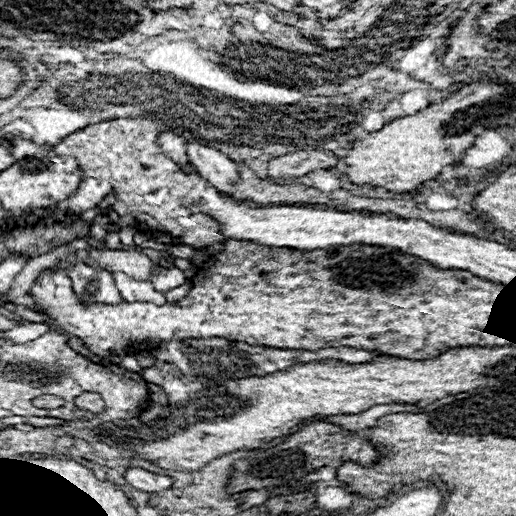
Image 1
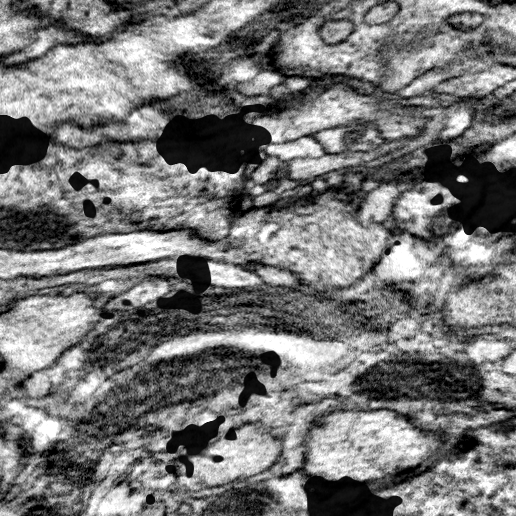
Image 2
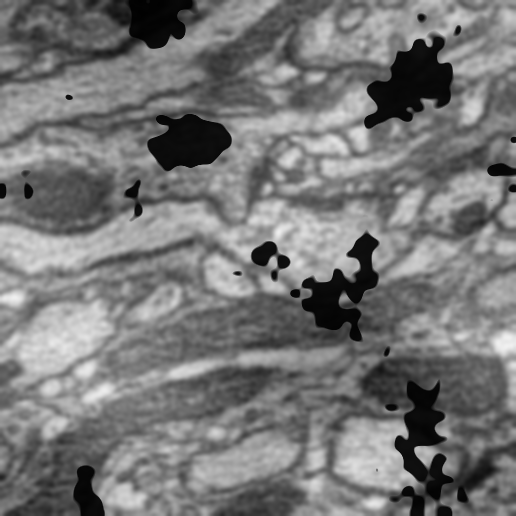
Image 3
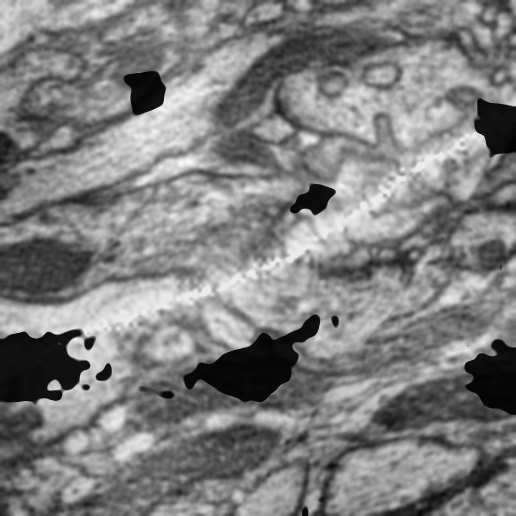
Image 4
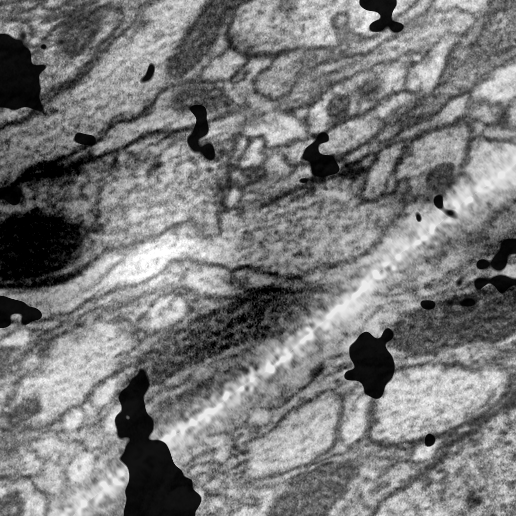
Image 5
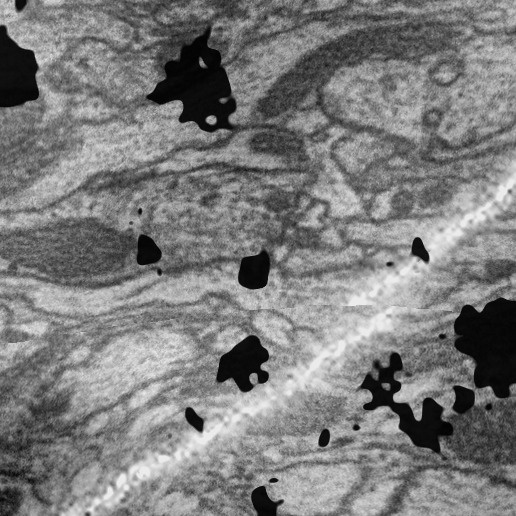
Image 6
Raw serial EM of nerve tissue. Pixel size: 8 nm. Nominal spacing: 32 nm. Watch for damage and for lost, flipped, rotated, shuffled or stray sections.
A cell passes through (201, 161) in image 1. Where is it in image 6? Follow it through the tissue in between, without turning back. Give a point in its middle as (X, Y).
(273, 328)

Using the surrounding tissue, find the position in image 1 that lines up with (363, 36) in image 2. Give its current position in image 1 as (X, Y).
(68, 389)

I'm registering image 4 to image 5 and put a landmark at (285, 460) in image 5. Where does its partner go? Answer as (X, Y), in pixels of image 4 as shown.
(262, 515)

